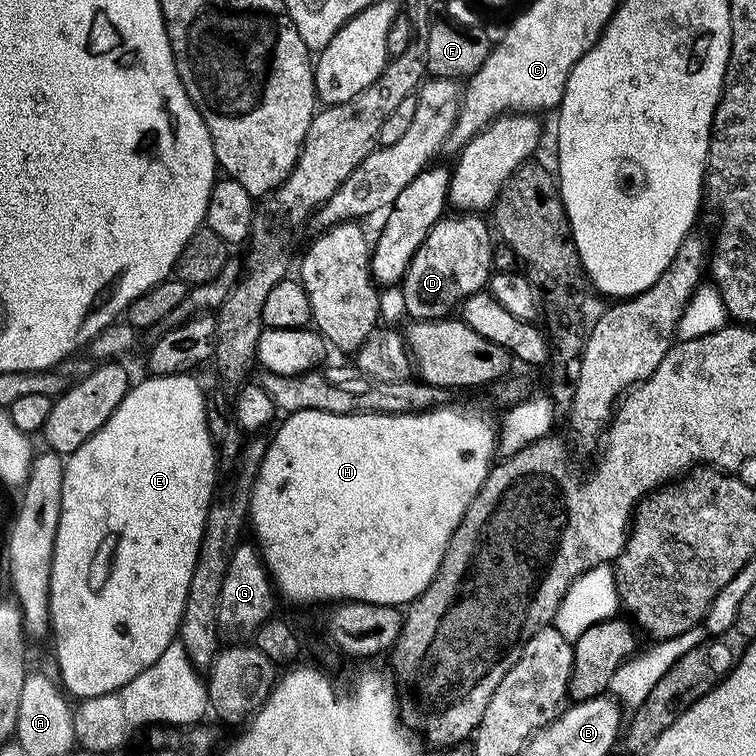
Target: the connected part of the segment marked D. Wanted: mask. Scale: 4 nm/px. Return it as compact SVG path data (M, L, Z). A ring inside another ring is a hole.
M452 214L441 218L426 234L426 242L418 246L410 266L406 270L402 281L404 288L404 308L409 312L412 320L438 320L449 315L448 312L461 304L467 296L475 292L485 291L486 285L494 271L492 265L492 236L490 224L483 220L480 214Z

